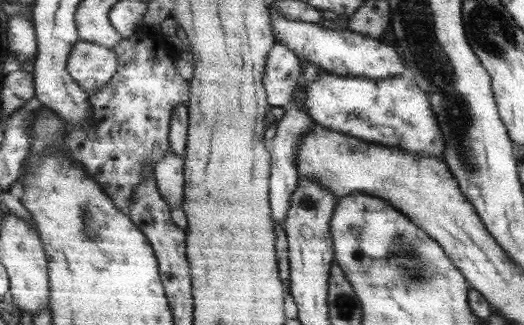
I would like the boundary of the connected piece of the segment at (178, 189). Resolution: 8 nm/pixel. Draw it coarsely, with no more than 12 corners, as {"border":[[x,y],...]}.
{"border":[[172,147],[153,175],[172,209],[185,198],[185,165]]}

